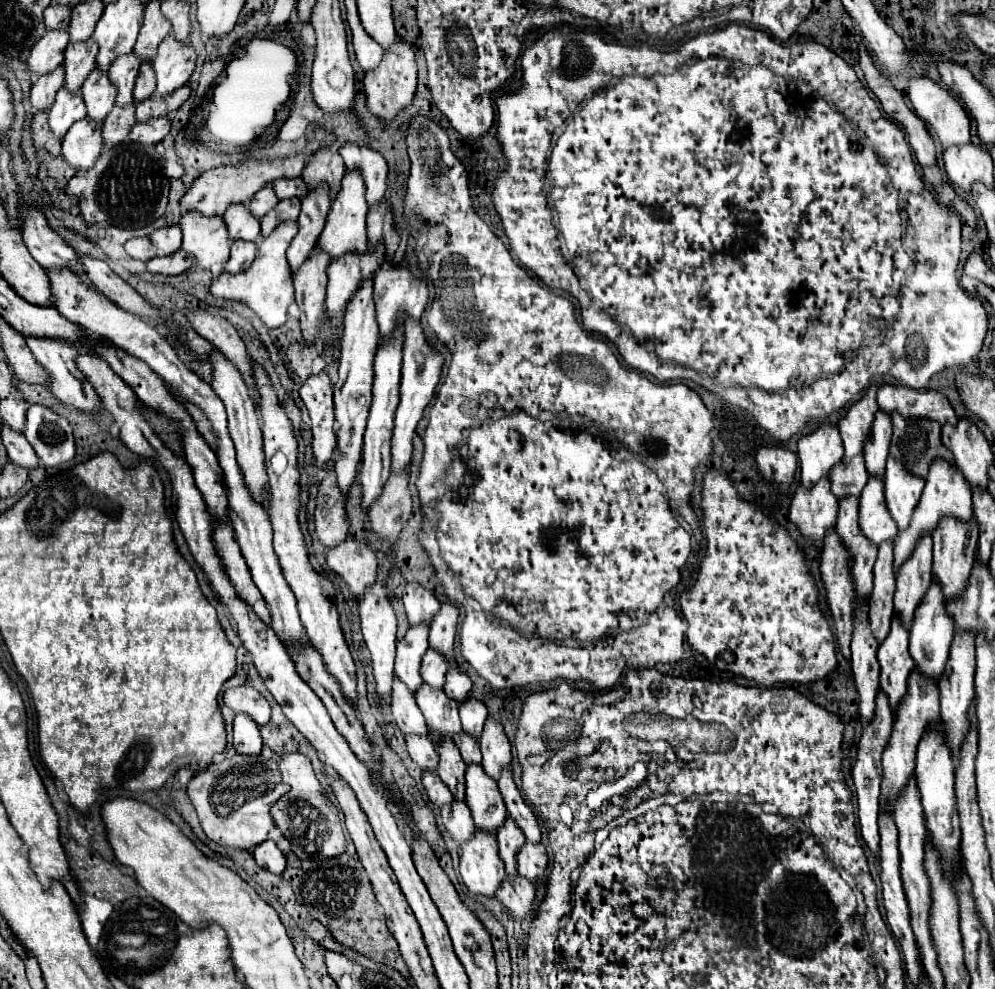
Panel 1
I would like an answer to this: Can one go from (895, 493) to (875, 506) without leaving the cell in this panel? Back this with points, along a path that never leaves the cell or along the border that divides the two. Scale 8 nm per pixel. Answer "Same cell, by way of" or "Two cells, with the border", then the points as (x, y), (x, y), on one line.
Two cells, with the border (883, 480), (883, 497), (885, 497), (887, 513), (890, 513), (890, 516), (894, 519), (895, 525), (898, 527), (899, 533)

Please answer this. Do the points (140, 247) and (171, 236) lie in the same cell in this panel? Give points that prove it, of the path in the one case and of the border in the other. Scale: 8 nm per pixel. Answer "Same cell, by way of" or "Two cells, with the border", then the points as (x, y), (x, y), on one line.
Two cells, with the border (148, 235), (150, 237), (150, 240), (152, 241), (152, 244), (156, 247), (157, 257)

